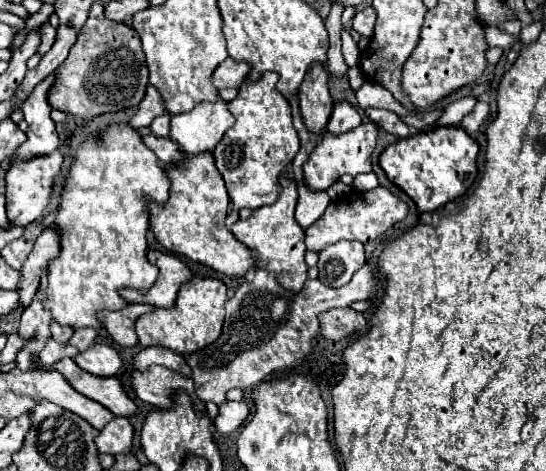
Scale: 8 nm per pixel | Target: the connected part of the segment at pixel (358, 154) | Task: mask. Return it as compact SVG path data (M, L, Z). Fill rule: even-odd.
M375 122L359 124L357 128L353 128L345 134L337 134L337 136L327 132L321 138L321 142L315 146L315 150L309 154L309 160L303 164L305 182L313 190L327 190L343 174L357 176L361 172L371 172L371 152L377 144L377 136L379 136L379 126Z

